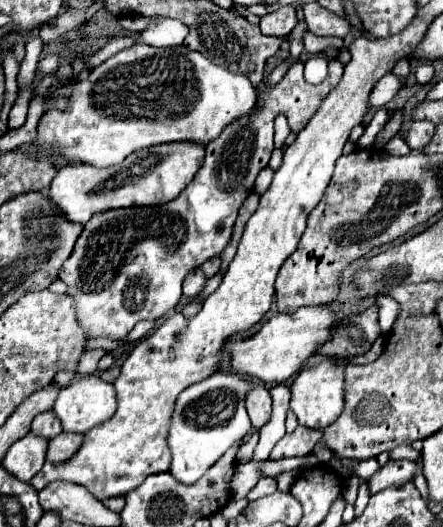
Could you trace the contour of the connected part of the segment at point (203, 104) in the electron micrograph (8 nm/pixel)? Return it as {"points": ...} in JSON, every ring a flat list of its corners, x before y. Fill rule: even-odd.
{"points":[[136,43,116,55,112,55,106,63,102,63,100,67,92,69,90,77,86,81,78,81,78,85,74,87,74,93,70,97,70,105,68,109,62,113,62,111,48,111,44,117,42,117,42,123,38,125,38,137,36,141,32,143,32,149,36,149,38,153,50,153,50,155,62,155,70,161,80,161,80,163,90,163,94,167,110,167,110,165,118,165,122,163,122,159,126,159,130,153,134,151,140,151,140,149,146,149,146,147,152,147,152,145,160,145,160,143,174,143,174,141,192,141,192,143,198,143,198,145,208,145,212,139,216,139,222,129,226,125,230,125,234,119,240,119,242,115,248,115,256,105,256,89,252,87,250,79,246,79,246,75,242,73,232,73,232,71,226,71,214,63,210,63,202,53,198,51,190,51,188,47,184,45,178,45,178,47,162,47,162,49,156,49,156,47,150,47,150,45,144,45,144,43]]}

